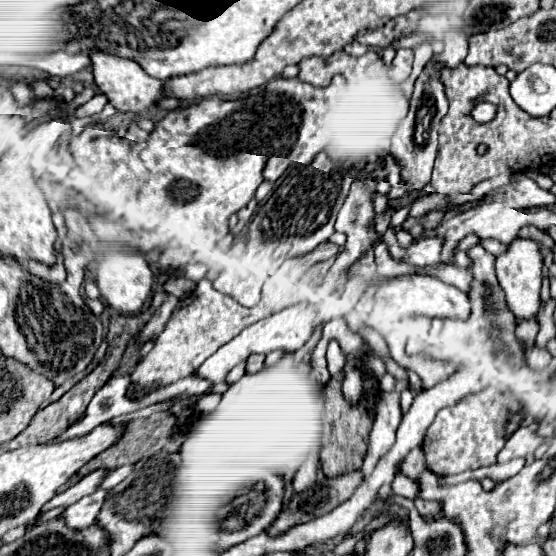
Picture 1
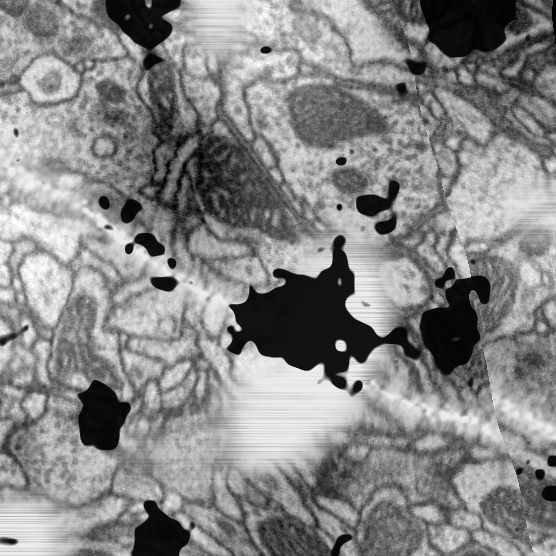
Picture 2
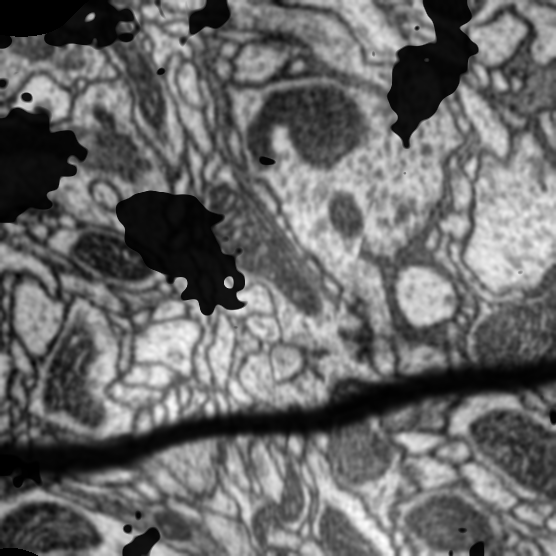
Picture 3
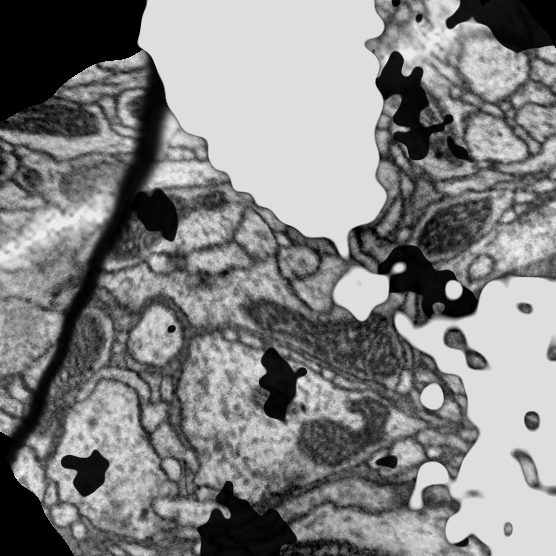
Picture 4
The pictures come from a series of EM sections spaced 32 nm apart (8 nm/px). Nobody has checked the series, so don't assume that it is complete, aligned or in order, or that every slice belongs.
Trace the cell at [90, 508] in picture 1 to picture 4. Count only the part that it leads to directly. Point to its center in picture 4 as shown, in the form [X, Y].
[12, 195]

